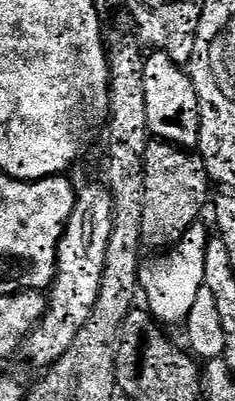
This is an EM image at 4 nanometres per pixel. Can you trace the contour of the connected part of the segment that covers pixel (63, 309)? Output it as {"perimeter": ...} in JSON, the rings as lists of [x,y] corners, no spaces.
{"perimeter":[[[97,183],[94,184],[86,184],[77,189],[76,202],[73,208],[75,217],[89,216],[92,221],[98,223],[90,234],[91,243],[86,250],[87,260],[84,268],[80,269],[74,278],[70,274],[64,275],[63,273],[61,275],[60,281],[57,281],[53,287],[44,319],[40,321],[36,331],[28,337],[24,344],[26,352],[28,348],[28,354],[33,364],[40,367],[40,370],[52,367],[58,358],[70,348],[79,330],[82,330],[82,326],[89,320],[98,296],[98,287],[100,287],[100,249],[108,242],[111,231],[109,226],[110,198],[107,193],[103,192],[102,194],[100,190],[102,188]]]}

